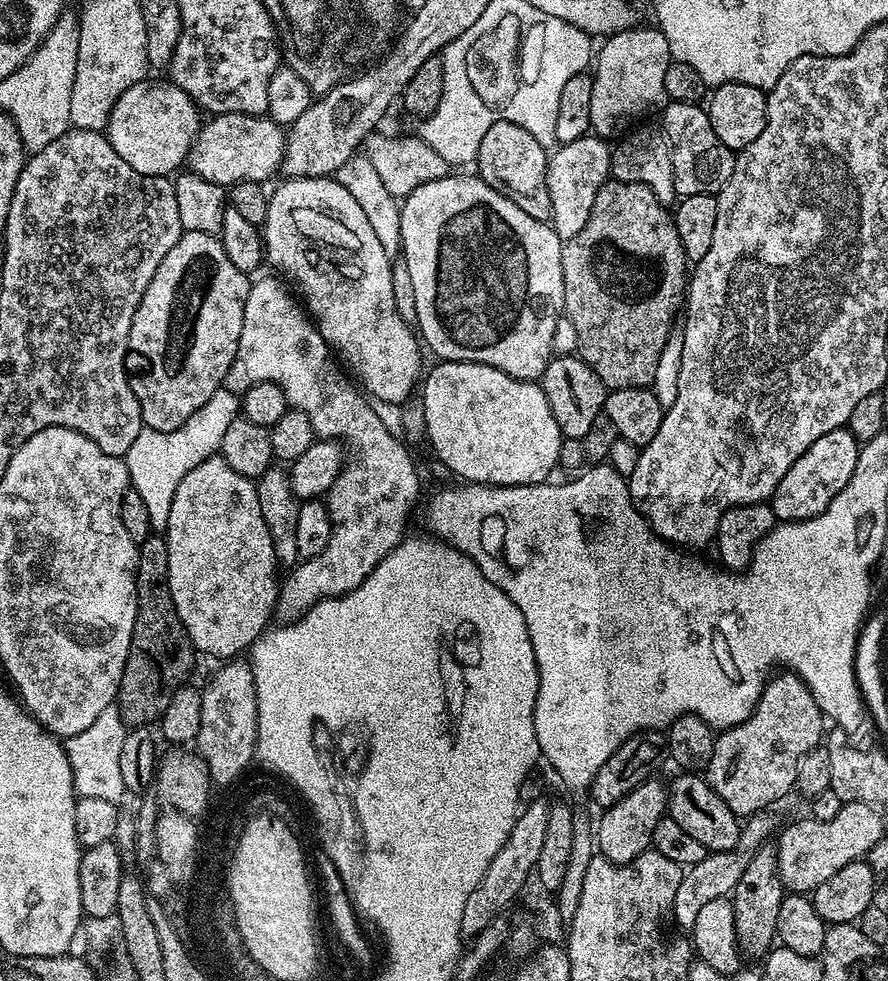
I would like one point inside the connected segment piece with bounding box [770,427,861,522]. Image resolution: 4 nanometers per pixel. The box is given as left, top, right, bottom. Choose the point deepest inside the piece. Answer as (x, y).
(813, 482)

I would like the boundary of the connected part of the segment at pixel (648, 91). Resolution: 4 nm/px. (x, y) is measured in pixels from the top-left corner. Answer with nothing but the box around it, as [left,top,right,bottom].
[590,26,674,138]

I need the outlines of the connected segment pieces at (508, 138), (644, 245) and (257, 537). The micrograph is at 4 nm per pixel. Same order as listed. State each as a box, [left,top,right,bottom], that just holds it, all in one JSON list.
[[474,120,550,214],[562,179,690,388],[166,454,278,658]]

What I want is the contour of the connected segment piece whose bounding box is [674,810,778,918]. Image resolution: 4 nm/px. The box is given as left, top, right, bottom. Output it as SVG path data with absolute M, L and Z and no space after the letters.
M765 810L747 817L740 829L740 840L737 842L736 848L728 852L709 852L706 858L702 858L702 862L691 865L684 872L674 905L677 913L685 912L685 917L691 918L701 912L702 906L714 902L714 898L731 897L732 891L738 886L738 878L742 878L743 872L746 871L750 858L763 844L769 843L777 831L778 823L776 824L772 814L771 811Z

